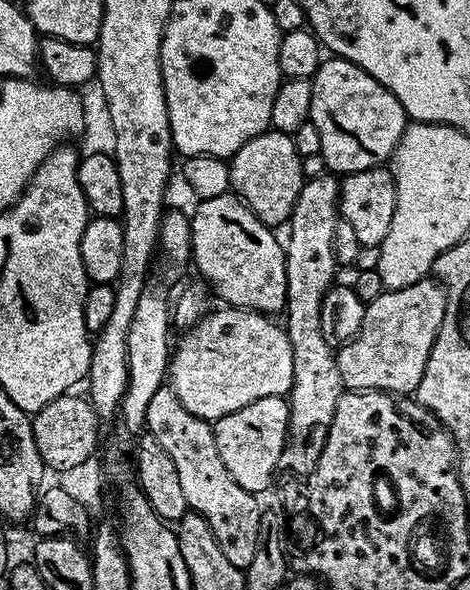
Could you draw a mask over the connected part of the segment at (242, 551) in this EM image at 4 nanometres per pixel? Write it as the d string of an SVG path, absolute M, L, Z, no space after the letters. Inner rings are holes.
M165 386L150 398L144 428L147 435L158 438L159 444L174 461L178 483L186 494L189 509L210 522L210 530L214 530L214 538L218 538L218 546L222 554L226 554L226 559L241 570L247 570L260 545L262 504L256 501L259 499L253 493L242 490L242 486L234 482L230 470L226 470L226 462L222 462L222 454L218 454L218 442L214 442L212 424L190 414L172 387Z

